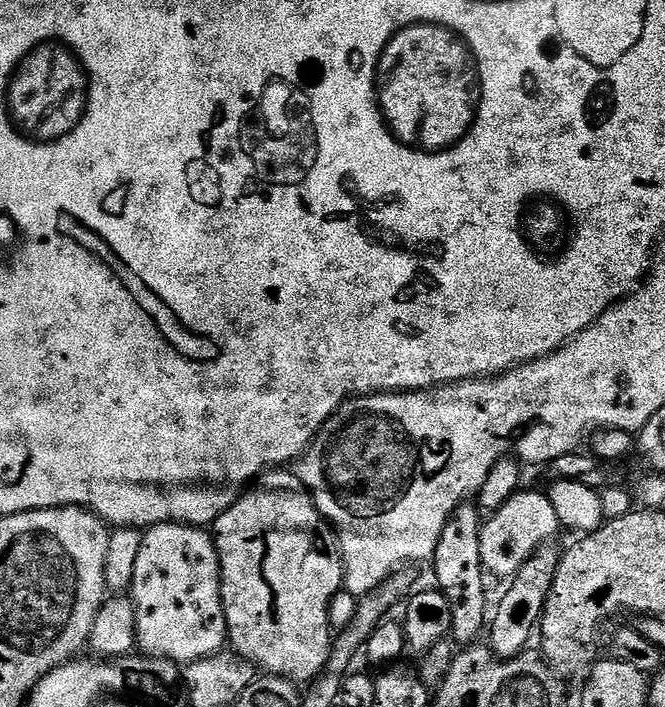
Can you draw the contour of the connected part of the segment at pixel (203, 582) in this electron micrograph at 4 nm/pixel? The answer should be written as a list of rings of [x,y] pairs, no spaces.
[[[154,524],[144,532],[130,599],[136,605],[136,643],[144,654],[163,654],[181,666],[221,651],[229,643],[220,593],[220,555],[211,531],[191,524]]]

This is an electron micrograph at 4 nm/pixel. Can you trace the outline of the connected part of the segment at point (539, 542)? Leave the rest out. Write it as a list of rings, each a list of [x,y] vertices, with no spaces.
[[[521,490],[516,492],[502,506],[502,510],[491,513],[483,521],[480,530],[480,541],[482,542],[482,562],[485,573],[496,576],[511,578],[517,570],[538,551],[545,547],[561,531],[560,519],[550,502],[550,498],[543,491],[527,492]]]

